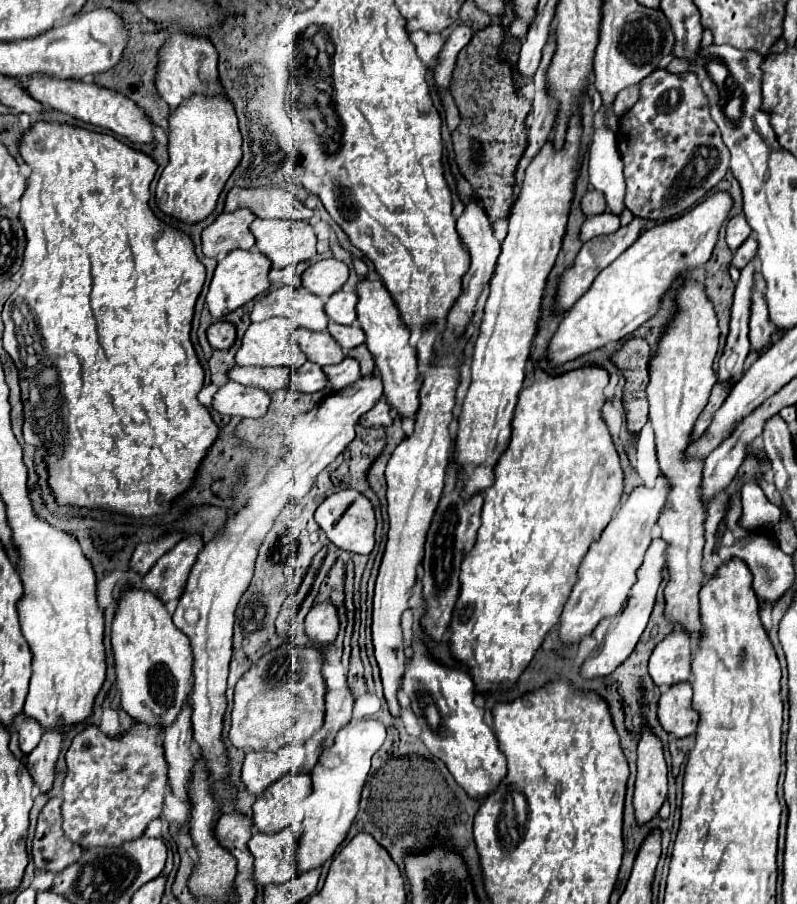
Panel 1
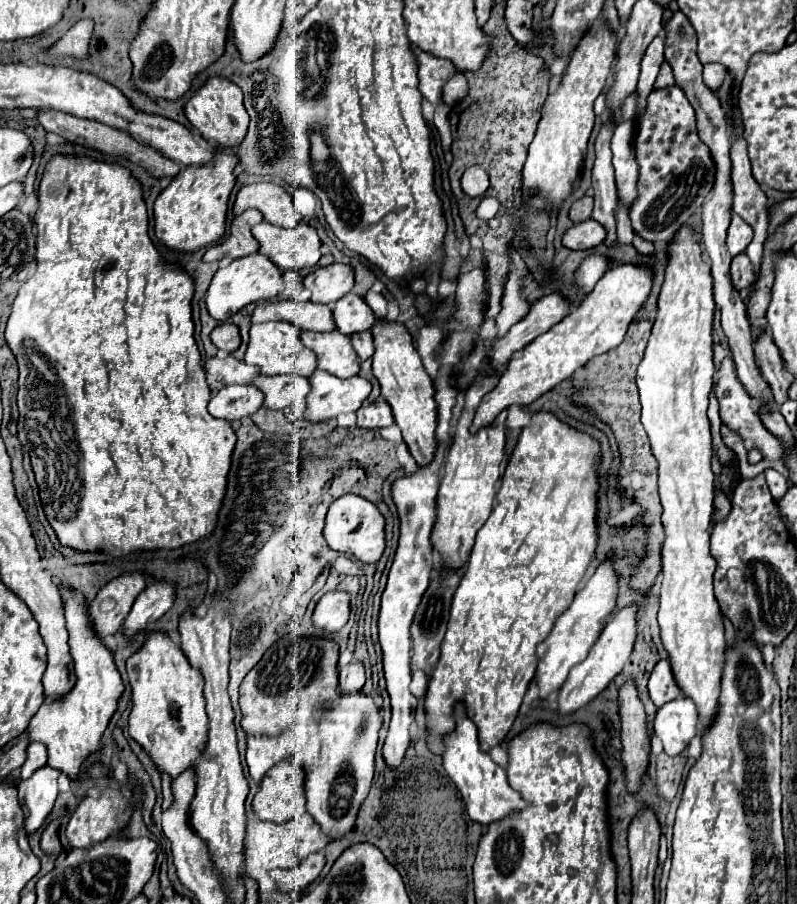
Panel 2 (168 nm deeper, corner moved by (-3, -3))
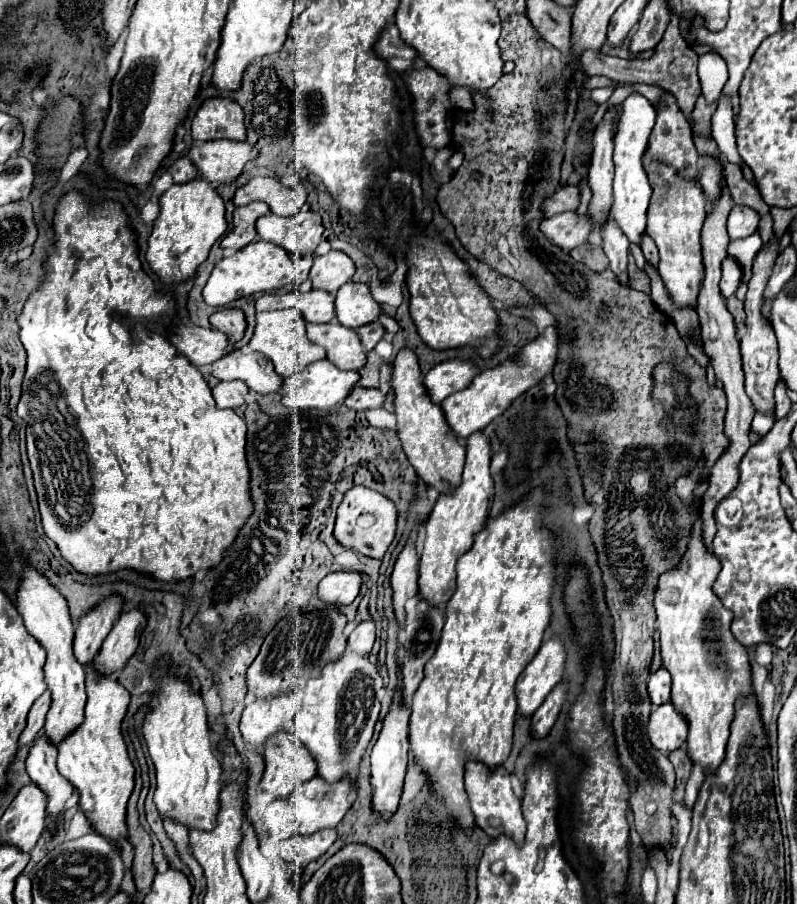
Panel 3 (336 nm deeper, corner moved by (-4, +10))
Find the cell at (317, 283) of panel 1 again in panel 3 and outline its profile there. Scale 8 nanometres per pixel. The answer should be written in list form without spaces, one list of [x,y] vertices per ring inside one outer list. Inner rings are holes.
[[[330,250],[326,256],[314,258],[310,280],[314,288],[336,294],[336,290],[354,276],[354,272],[356,272],[354,262],[344,252]]]

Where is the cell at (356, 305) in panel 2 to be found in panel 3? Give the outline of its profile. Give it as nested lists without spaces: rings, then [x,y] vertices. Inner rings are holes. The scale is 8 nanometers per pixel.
[[[346,282],[336,294],[336,318],[346,328],[360,328],[374,322],[380,316],[382,308],[372,298],[370,288],[358,282]]]

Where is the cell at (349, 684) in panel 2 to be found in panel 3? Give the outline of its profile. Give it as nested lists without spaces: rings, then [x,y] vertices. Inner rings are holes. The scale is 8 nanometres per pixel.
[[[366,620],[352,630],[348,638],[348,648],[356,652],[370,652],[374,640],[376,640],[376,624],[372,620]]]

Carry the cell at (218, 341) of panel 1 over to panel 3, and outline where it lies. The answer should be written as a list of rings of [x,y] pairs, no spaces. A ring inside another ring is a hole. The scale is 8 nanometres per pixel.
[[[224,308],[224,310],[218,310],[210,316],[210,324],[224,332],[230,340],[230,344],[236,344],[242,336],[244,336],[244,330],[246,330],[246,320],[244,320],[244,314],[242,310],[238,308]]]

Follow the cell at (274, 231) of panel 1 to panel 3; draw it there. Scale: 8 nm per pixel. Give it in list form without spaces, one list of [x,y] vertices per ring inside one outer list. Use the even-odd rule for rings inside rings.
[[[300,210],[290,218],[268,214],[258,218],[256,234],[260,240],[278,244],[292,254],[314,254],[322,242],[324,226],[318,212]]]

